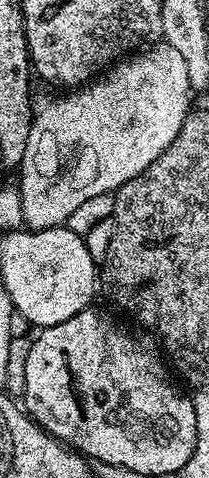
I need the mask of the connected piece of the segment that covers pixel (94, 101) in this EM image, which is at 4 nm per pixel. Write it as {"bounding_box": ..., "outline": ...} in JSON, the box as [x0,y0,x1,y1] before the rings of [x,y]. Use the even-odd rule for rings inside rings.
{"bounding_box":[20,44,192,230],"outline":[[[151,44],[141,52],[131,53],[117,64],[109,67],[101,76],[63,94],[66,94],[63,98],[48,103],[43,110],[39,109],[35,113],[32,132],[29,133],[28,144],[25,145],[24,158],[20,167],[22,220],[31,230],[47,230],[53,226],[69,223],[72,212],[76,212],[76,208],[80,208],[80,204],[84,204],[84,200],[92,200],[92,196],[101,194],[114,194],[124,183],[132,180],[132,176],[144,172],[144,168],[148,168],[148,164],[152,164],[152,160],[156,160],[156,156],[160,156],[160,152],[164,152],[164,148],[168,148],[168,144],[172,144],[172,140],[176,140],[187,114],[192,109],[192,103],[190,103],[192,91],[188,80],[188,68],[184,65],[184,56],[180,56],[180,52],[176,52],[176,48],[165,44]]]}

